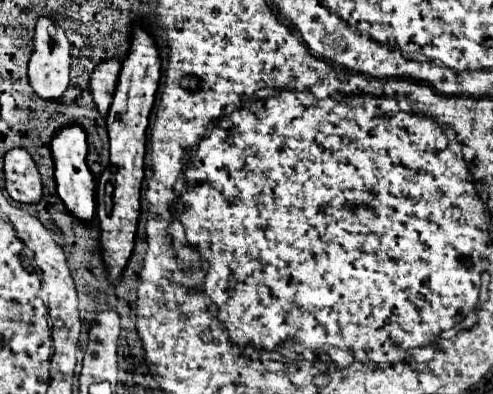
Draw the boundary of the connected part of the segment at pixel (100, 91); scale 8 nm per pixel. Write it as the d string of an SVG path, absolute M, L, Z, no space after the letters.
M107 58L99 62L99 66L91 74L89 90L93 94L93 100L101 112L101 116L107 116L107 110L111 106L111 98L115 92L115 82L121 70L121 60L119 58Z

